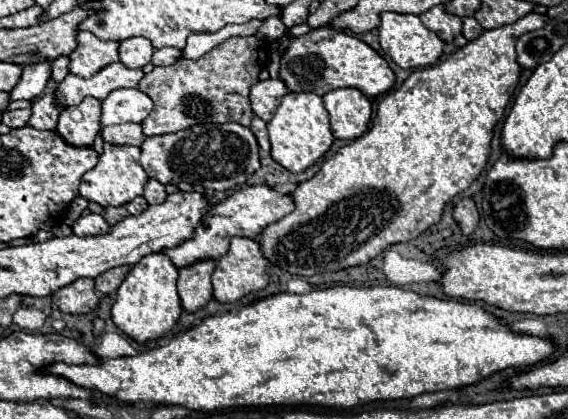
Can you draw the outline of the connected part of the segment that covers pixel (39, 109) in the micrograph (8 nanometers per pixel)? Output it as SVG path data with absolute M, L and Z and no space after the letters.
M43 94L43 96L35 98L33 106L31 106L33 116L29 120L29 126L39 128L39 130L55 130L57 118L59 118L61 110L65 108L65 106L59 106L55 100L57 100L55 94Z

